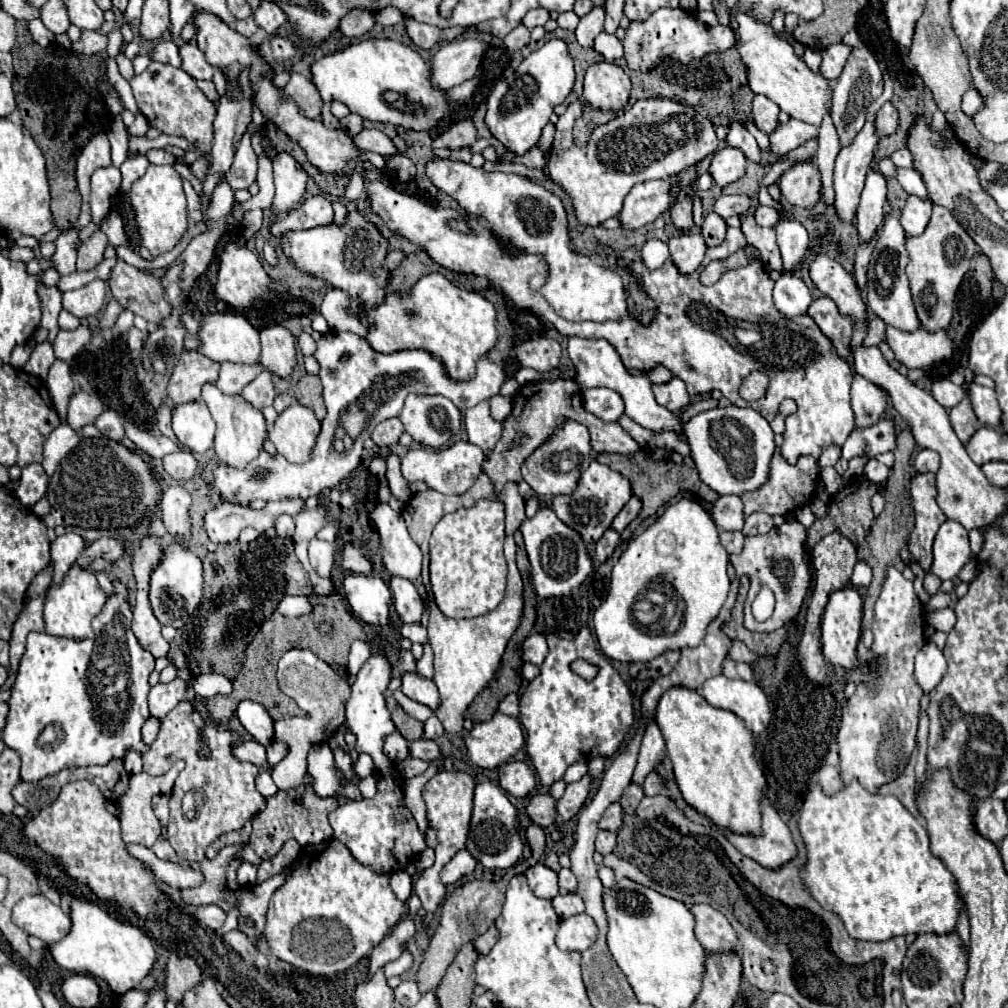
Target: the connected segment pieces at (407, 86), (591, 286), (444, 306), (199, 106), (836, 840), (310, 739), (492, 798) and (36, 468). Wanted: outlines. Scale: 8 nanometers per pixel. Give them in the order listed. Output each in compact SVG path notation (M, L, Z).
M361 40L325 54L311 64L311 82L319 90L323 102L329 104L337 100L365 120L391 122L415 132L435 128L449 108L443 92L435 90L427 76L427 62L409 46L393 40Z
M433 156L425 164L427 178L435 188L447 192L469 214L477 214L489 220L493 234L501 236L503 244L519 252L543 254L549 264L549 282L541 288L541 294L549 300L555 312L567 320L619 320L627 316L627 288L617 272L603 264L595 256L581 256L569 246L567 216L557 196L545 190L541 184L503 172L485 172L465 162Z
M355 208L347 212L345 220L341 224L331 226L317 226L311 230L299 230L299 232L283 232L279 236L279 246L283 254L309 276L315 276L319 280L329 282L333 288L343 290L349 296L347 312L367 326L367 342L375 352L395 352L403 348L423 348L437 358L443 360L447 372L455 380L465 380L475 374L475 362L485 356L497 342L497 326L495 326L495 310L493 304L475 290L459 288L457 284L449 282L441 272L425 274L421 280L413 284L413 288L407 292L389 292L391 272L385 268L385 256L389 250L389 242L383 238L383 234L377 230L375 224L365 220L365 216Z
M151 62L143 74L135 74L131 80L131 90L137 100L141 114L149 120L149 126L157 128L169 136L181 136L189 142L197 142L205 148L213 142L213 118L215 118L215 104L197 88L195 78L191 78L185 70L173 68L167 64Z
M809 782L797 824L807 850L807 862L801 866L799 878L805 890L825 910L835 912L843 920L851 938L881 942L911 932L945 934L955 930L961 908L955 894L955 878L943 860L931 854L927 830L895 796L871 794L859 782L851 782L829 796L823 794L823 788L817 782Z
M287 650L279 658L277 684L283 690L283 694L293 698L299 704L299 708L303 708L309 714L307 718L277 720L273 726L275 740L287 744L287 756L271 768L271 778L277 784L277 788L289 790L299 786L303 774L307 772L309 748L327 742L335 734L335 730L345 722L345 702L349 698L349 684L329 664L319 660L309 650Z
M489 782L477 784L475 788L475 802L473 802L473 818L471 818L471 832L467 840L469 852L489 870L511 868L523 854L523 840L521 834L515 832L515 814L513 804L505 796L505 792Z
M27 464L21 472L21 486L15 490L15 496L23 502L23 506L33 508L45 496L47 490L47 474L41 464Z

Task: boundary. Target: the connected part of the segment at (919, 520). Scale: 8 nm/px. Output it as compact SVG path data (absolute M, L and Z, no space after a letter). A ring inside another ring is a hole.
M917 474L911 480L911 496L915 508L915 530L909 536L909 552L919 566L929 572L933 562L933 538L937 528L947 520L935 502L935 474Z

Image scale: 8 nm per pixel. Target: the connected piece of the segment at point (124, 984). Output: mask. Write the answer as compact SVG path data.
M71 898L71 930L65 938L51 944L49 952L61 968L101 978L115 994L125 994L135 988L155 964L155 948L141 928L127 920L119 920L99 904L81 898Z

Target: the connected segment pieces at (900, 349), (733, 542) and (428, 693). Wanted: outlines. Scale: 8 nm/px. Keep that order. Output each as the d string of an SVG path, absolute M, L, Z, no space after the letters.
M887 326L885 342L895 352L895 360L899 360L909 370L923 370L953 356L953 342L943 330L937 330L935 334L923 328L917 328L915 332L901 332L893 326Z
M719 530L719 538L721 538L723 548L725 548L729 554L741 552L741 548L743 548L743 534L741 534L739 530L735 530L735 532L725 532L725 530Z
M403 672L401 682L403 682L401 692L405 696L409 696L411 700L421 702L421 704L429 706L431 710L435 710L439 706L439 692L437 692L437 686L433 680L423 678L417 672L411 672L411 674Z

